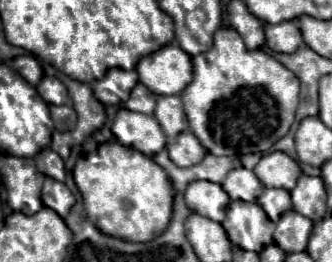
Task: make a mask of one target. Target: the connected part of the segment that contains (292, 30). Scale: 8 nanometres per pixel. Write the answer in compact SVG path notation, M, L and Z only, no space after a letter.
M293 21L265 25L265 43L271 51L293 53L301 45L301 31Z

